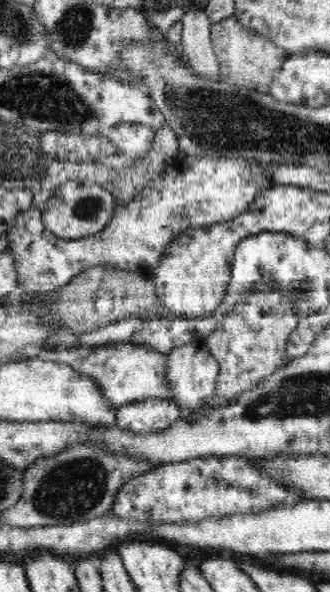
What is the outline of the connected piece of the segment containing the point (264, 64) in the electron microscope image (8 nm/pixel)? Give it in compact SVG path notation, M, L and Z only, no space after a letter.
M235 16L213 24L210 37L220 64L221 80L241 87L245 86L260 93L270 92L271 81L281 70L287 57L283 48L273 43L269 37L244 28Z

